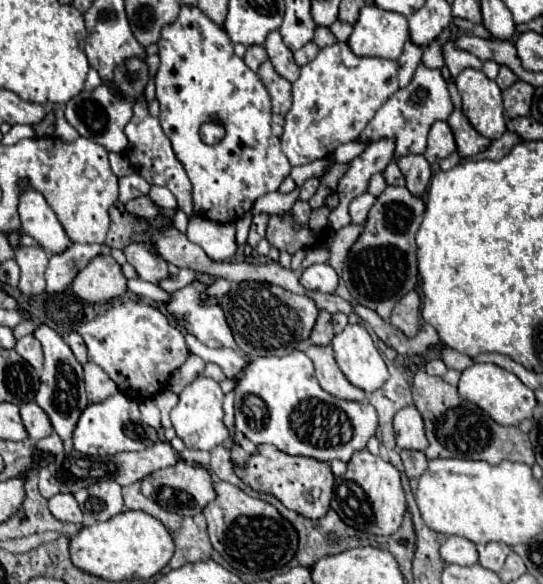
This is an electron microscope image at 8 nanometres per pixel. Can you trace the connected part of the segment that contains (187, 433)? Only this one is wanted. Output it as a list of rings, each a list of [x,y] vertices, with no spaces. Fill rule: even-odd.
[[[198,377],[194,383],[184,387],[184,391],[180,393],[178,405],[170,413],[170,419],[176,429],[176,435],[186,443],[186,447],[212,451],[216,445],[224,443],[230,437],[226,425],[222,423],[222,417],[224,417],[222,399],[224,399],[224,393],[220,385],[208,377]]]

